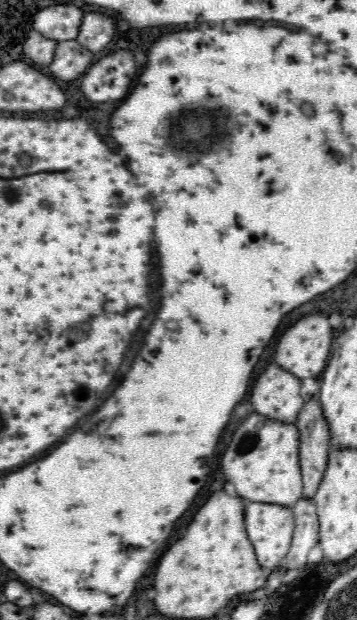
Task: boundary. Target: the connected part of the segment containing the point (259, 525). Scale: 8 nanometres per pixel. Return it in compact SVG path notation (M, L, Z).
M245 503L245 527L258 563L270 572L289 553L295 518L291 507L276 503Z

